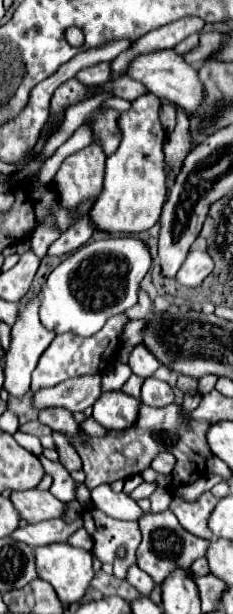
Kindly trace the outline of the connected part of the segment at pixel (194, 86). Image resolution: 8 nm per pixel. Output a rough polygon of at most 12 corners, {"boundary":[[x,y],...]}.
{"boundary":[[175,50],[133,60],[129,76],[151,94],[195,112],[197,70]]}

